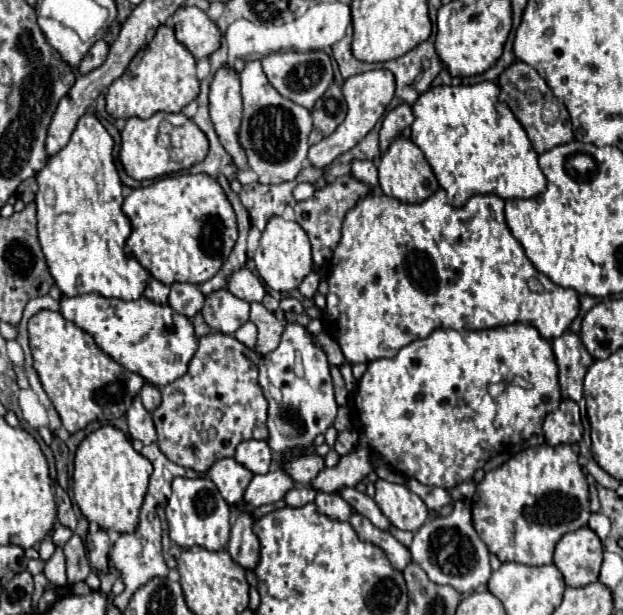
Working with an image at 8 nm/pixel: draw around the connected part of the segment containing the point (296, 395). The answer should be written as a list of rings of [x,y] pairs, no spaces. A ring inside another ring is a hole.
[[[287,322],[279,346],[259,360],[259,386],[267,400],[267,444],[275,454],[287,454],[297,448],[313,446],[317,434],[323,434],[335,420],[337,402],[327,354],[315,344],[309,330],[297,322]]]

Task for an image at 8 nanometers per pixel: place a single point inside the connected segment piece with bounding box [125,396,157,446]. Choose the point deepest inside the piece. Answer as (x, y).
(140, 423)

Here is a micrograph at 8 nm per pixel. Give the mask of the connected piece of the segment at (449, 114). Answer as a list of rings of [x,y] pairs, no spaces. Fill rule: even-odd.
[[[479,82],[473,86],[431,86],[427,92],[419,94],[417,102],[411,106],[415,116],[411,124],[411,142],[425,154],[453,208],[461,208],[477,194],[495,194],[503,200],[533,198],[547,188],[547,178],[537,164],[537,152],[509,106],[499,100],[499,92],[501,88],[495,82]]]

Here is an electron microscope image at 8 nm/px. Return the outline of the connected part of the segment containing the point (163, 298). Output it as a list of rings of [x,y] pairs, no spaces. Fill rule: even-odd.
[[[149,276],[147,282],[145,282],[145,290],[143,290],[143,296],[153,300],[155,304],[167,304],[167,296],[169,296],[169,286],[161,284],[157,278]]]

